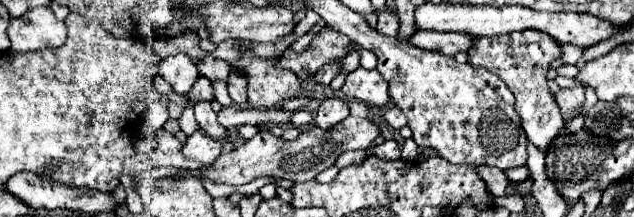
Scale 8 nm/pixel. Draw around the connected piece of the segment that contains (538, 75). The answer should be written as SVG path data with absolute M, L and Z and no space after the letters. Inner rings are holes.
M519 31L503 37L479 37L475 41L475 47L471 47L469 51L471 65L485 67L511 89L527 139L543 153L549 149L549 145L565 125L559 105L555 103L555 97L549 93L547 87L549 63L557 57L561 57L561 45L557 45L555 39L543 35L541 31Z

